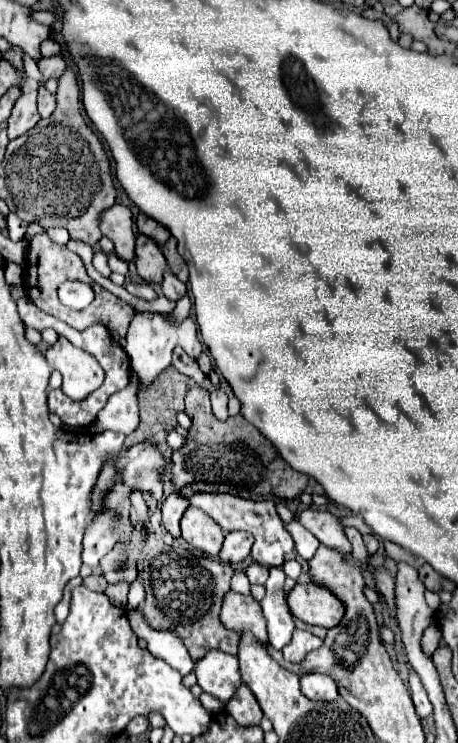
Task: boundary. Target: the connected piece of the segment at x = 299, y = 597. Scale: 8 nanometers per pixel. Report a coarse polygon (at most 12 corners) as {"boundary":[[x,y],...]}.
{"boundary":[[317,583],[297,585],[289,607],[303,623],[331,629],[343,601]]}

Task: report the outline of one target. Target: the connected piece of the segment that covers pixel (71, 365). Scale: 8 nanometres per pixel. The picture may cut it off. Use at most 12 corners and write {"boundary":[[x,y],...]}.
{"boundary":[[65,337],[47,349],[63,393],[83,401],[101,387],[99,361]]}

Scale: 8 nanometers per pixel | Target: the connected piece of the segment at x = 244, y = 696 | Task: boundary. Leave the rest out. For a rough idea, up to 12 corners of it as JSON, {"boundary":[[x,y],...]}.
{"boundary":[[247,685],[227,703],[227,713],[243,727],[259,725],[263,711]]}

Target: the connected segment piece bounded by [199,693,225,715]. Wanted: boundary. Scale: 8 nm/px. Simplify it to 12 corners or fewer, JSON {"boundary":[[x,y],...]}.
{"boundary":[[201,693],[201,705],[211,713],[219,713],[225,705],[215,697]]}

